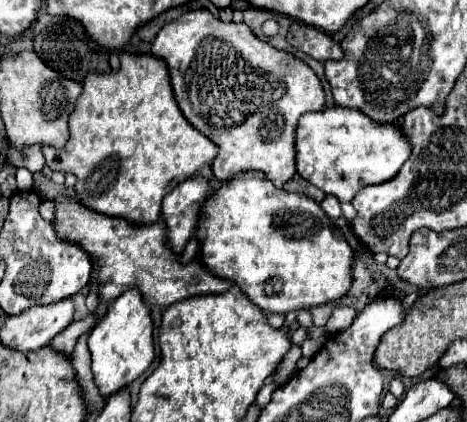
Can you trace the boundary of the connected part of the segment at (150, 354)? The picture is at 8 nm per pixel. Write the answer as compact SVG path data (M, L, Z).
M136 288L124 292L110 304L106 316L94 326L88 336L88 350L92 356L94 384L104 398L126 388L130 382L134 382L136 378L140 378L140 374L146 372L146 368L154 360L152 318Z

